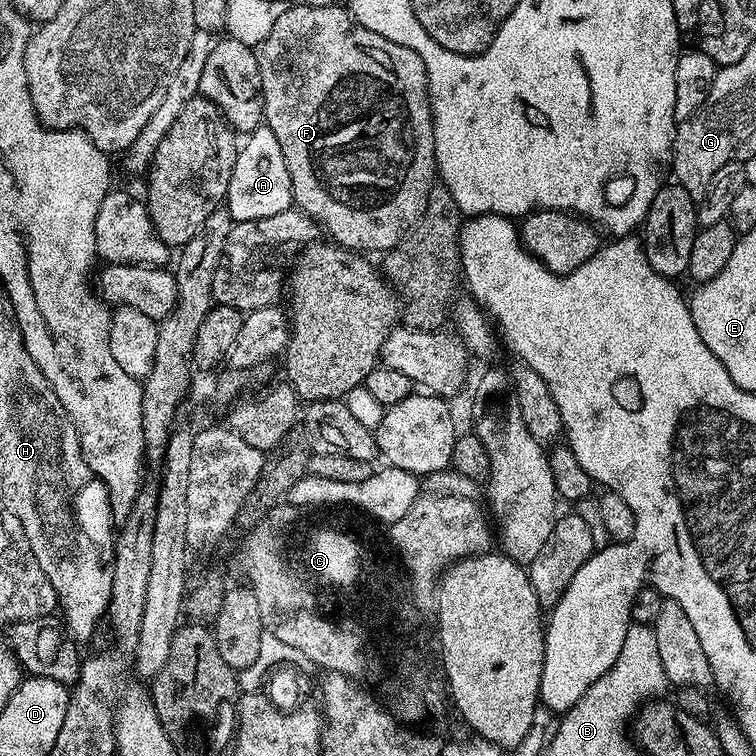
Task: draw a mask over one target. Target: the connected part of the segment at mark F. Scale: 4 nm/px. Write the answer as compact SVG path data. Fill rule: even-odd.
M311 2L293 3L291 8L277 16L277 21L270 29L268 40L301 40L304 44L288 44L281 54L280 60L267 61L263 73L263 83L259 85L259 95L263 97L263 123L274 132L278 145L282 148L286 168L292 182L292 198L295 207L307 213L326 231L331 239L341 248L350 248L361 254L383 254L393 248L422 218L426 210L426 198L433 184L437 183L436 151L434 150L434 130L432 129L432 104L428 101L428 79L426 66L422 58L414 50L406 46L398 46L398 42L390 42L390 38L382 38L382 34L374 34L374 30L366 30L352 18L347 7L339 8L339 3L330 6L313 6Z

